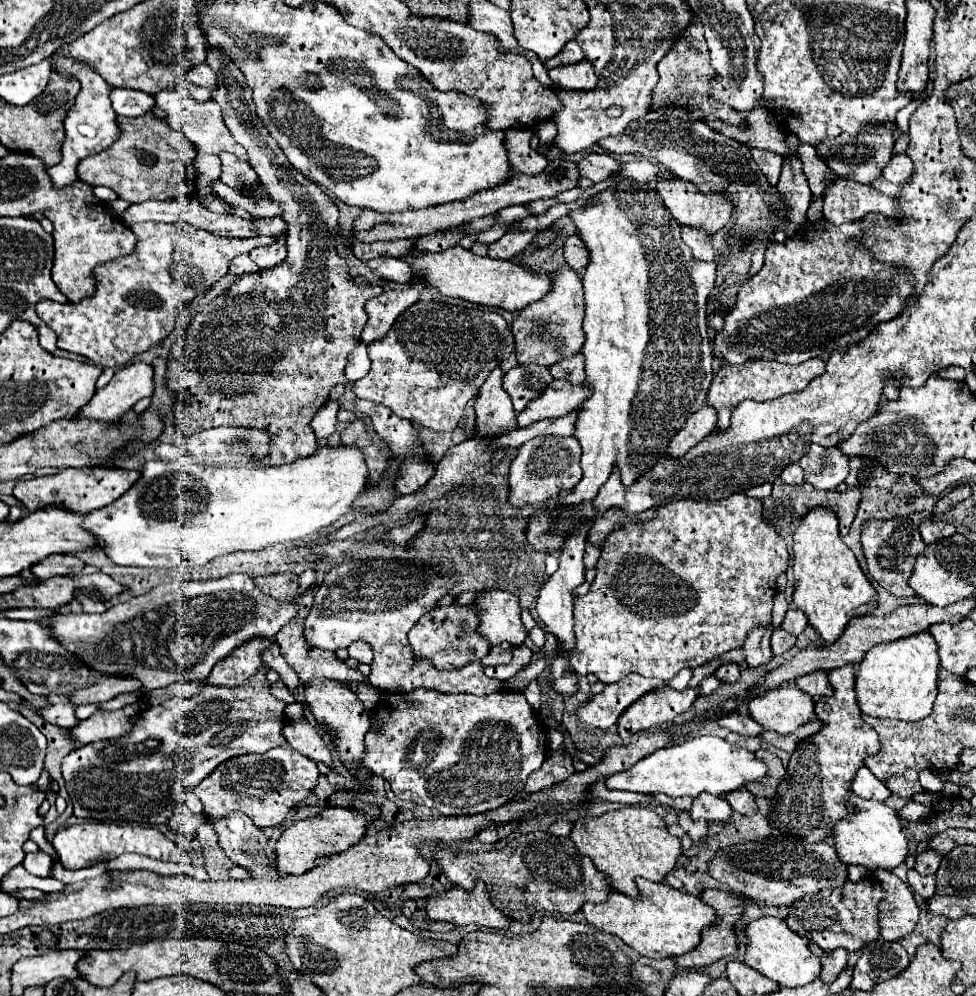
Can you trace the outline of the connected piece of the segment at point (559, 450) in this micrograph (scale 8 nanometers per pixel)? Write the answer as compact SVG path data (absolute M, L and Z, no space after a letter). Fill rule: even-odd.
M544 435L530 439L518 449L510 467L510 501L514 507L526 503L544 503L550 497L558 497L564 491L572 491L582 479L580 475L580 443L572 437Z

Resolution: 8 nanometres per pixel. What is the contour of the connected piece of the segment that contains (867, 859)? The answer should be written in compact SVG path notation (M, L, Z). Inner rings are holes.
M854 793L848 797L846 803L848 803L846 817L836 821L832 827L832 839L838 851L838 857L844 863L876 867L876 869L892 869L900 865L908 857L908 837L900 827L900 819L896 811L886 807L880 801L862 799Z

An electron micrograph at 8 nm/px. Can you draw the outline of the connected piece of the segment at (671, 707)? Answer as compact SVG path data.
M666 685L658 691L650 691L636 699L618 719L618 733L622 739L628 739L630 733L656 729L666 721L674 721L674 717L688 711L694 701L698 699L698 687L688 687L684 691L676 691L674 687Z

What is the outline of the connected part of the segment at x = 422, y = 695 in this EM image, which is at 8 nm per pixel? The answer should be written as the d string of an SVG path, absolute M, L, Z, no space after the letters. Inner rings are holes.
M414 689L410 693L386 693L386 699L378 703L366 733L364 765L372 773L384 777L398 799L438 809L446 817L458 817L478 815L510 803L522 793L528 775L536 771L544 759L546 729L538 723L524 693L498 691L478 697L468 693Z

